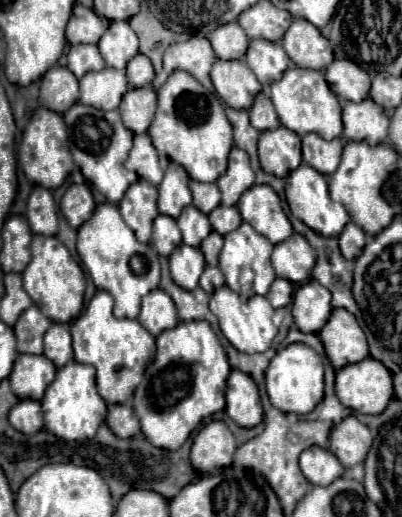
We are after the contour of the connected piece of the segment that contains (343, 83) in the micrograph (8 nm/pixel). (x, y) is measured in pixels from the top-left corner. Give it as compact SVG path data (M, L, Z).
M334 60L326 68L326 80L340 100L360 102L370 92L370 76L350 60Z

